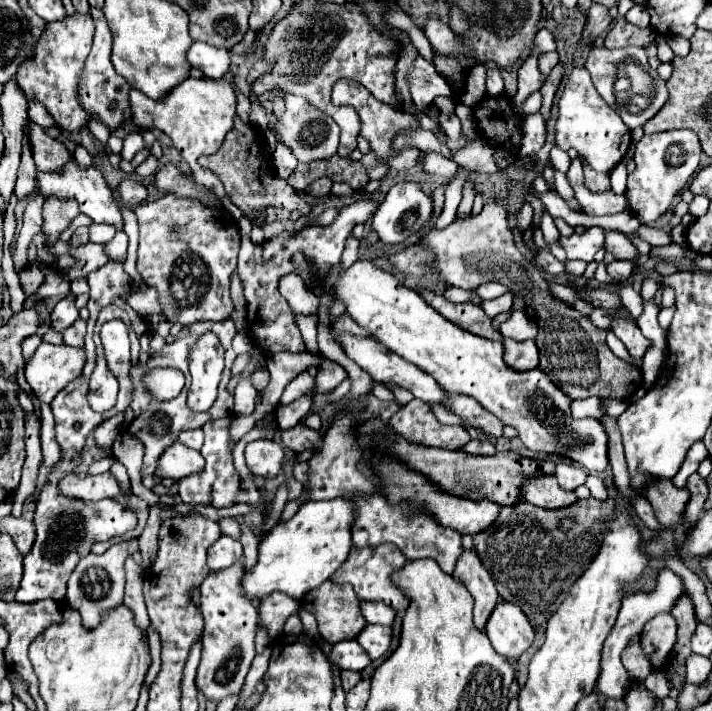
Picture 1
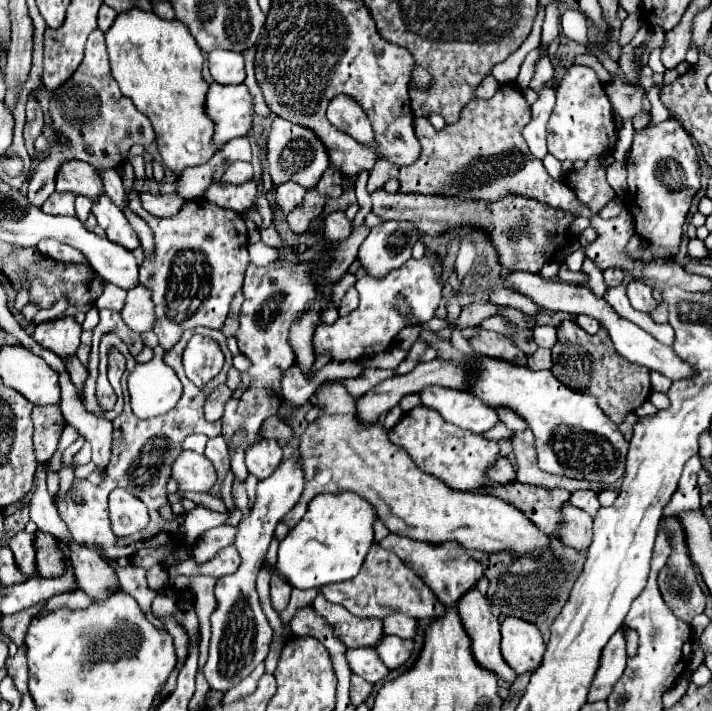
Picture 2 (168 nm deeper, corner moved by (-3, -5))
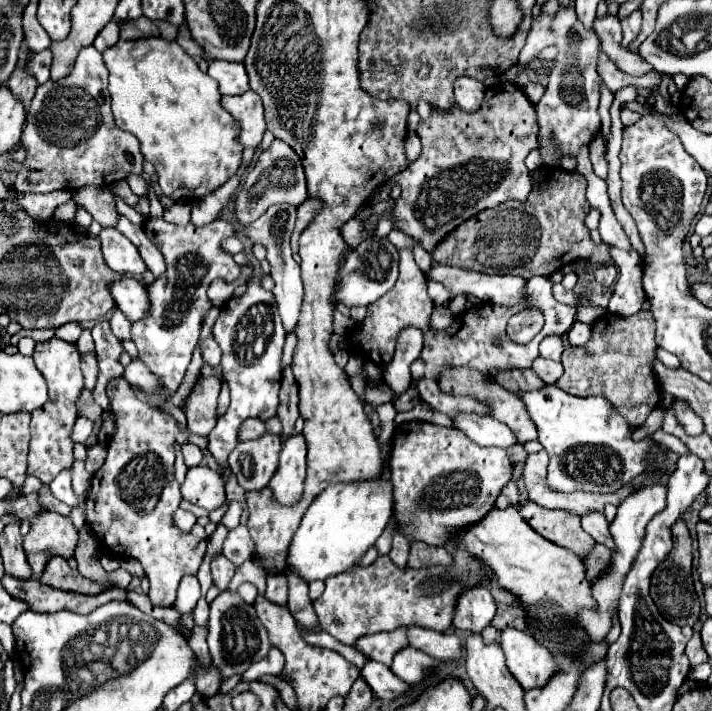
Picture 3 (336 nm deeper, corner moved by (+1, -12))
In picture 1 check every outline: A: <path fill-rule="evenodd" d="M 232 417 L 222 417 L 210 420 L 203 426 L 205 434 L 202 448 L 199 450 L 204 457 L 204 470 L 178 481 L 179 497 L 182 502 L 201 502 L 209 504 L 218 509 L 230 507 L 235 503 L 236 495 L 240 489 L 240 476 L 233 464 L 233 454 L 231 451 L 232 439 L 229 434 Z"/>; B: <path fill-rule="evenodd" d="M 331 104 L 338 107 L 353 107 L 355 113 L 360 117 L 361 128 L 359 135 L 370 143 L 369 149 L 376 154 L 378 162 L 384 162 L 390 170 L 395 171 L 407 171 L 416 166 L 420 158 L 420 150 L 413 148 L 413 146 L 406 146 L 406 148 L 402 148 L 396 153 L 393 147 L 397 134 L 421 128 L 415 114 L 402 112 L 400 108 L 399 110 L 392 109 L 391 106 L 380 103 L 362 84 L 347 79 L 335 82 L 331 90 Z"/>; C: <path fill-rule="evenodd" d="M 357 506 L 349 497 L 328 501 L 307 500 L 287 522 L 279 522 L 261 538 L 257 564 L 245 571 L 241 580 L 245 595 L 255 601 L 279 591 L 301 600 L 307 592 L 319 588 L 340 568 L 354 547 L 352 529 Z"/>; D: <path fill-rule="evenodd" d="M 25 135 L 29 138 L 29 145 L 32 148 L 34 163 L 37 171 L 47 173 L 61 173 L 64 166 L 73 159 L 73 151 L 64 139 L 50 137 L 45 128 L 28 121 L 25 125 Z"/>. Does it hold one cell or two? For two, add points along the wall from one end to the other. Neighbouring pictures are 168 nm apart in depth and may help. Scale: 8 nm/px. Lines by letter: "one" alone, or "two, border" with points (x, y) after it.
A: one
B: one
C: one
D: one

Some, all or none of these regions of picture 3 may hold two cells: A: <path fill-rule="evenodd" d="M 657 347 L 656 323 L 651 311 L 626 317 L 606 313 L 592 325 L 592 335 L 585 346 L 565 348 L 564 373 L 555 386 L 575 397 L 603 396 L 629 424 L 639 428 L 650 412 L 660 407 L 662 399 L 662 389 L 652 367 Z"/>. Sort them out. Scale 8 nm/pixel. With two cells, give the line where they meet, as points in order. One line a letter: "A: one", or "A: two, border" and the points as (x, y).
A: one

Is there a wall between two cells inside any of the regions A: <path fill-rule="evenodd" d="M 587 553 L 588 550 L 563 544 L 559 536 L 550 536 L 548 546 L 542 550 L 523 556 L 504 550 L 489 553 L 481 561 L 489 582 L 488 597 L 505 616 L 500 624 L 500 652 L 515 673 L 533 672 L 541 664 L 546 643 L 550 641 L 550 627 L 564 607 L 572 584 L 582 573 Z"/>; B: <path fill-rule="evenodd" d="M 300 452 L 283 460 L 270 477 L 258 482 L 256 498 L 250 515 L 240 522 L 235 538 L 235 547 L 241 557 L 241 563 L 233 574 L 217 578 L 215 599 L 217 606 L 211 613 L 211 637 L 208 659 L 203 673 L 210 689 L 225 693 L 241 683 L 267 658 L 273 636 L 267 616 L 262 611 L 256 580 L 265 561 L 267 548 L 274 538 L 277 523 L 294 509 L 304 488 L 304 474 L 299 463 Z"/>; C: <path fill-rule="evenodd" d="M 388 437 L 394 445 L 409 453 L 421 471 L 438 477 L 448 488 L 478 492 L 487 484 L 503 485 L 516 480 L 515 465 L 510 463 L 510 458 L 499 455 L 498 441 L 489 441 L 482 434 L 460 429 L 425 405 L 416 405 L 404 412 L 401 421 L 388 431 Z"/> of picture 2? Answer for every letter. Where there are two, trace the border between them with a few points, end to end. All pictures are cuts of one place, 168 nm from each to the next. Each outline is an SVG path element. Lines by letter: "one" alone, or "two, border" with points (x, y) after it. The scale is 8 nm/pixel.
A: two, border (505, 616), (512, 615), (529, 620), (536, 626), (545, 643)
B: one
C: two, border (499, 455), (484, 472), (488, 483)

